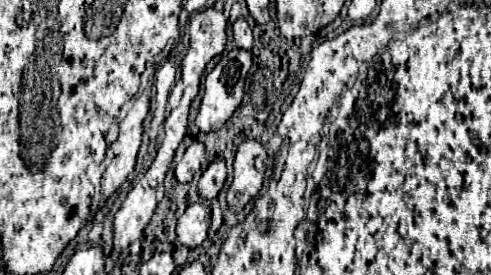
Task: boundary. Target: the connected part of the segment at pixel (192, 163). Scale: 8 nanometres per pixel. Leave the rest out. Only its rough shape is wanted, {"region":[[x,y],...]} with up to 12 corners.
{"region":[[192,142],[176,164],[176,180],[190,182],[204,160],[204,144]]}

